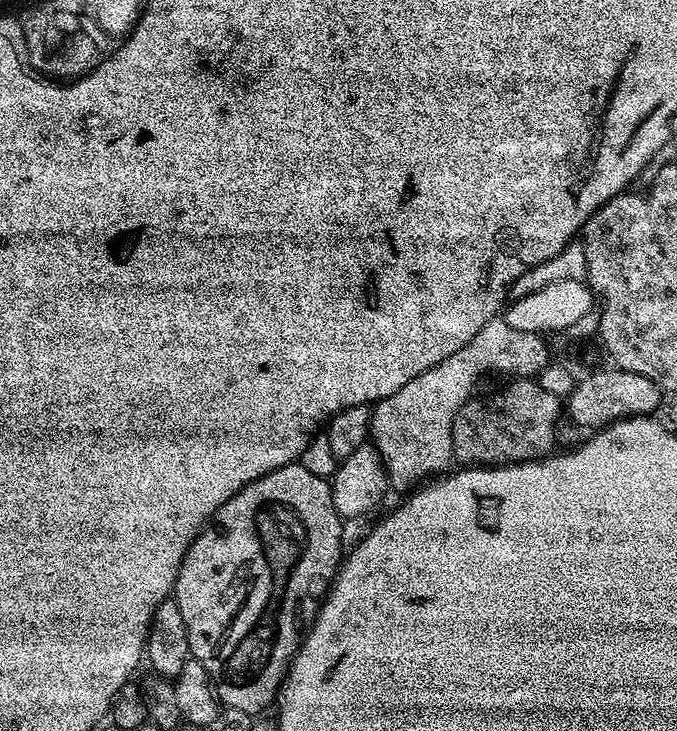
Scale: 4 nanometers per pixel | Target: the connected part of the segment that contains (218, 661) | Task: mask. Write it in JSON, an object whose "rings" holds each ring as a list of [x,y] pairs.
{"rings":[[[297,462],[287,464],[254,482],[250,482],[234,498],[225,502],[218,511],[212,515],[211,520],[205,524],[201,532],[194,538],[194,542],[186,550],[182,558],[182,566],[178,570],[174,598],[178,602],[178,610],[182,610],[182,622],[186,626],[186,634],[190,642],[191,659],[197,660],[202,666],[206,666],[206,674],[210,674],[212,686],[216,689],[216,698],[225,709],[233,707],[237,710],[258,714],[268,703],[277,699],[283,685],[285,676],[288,675],[288,666],[296,652],[300,649],[302,637],[306,629],[316,619],[317,612],[328,589],[332,587],[342,563],[342,551],[340,552],[340,535],[343,534],[345,525],[340,515],[334,510],[334,498],[332,486],[327,479],[318,477],[306,470],[306,466]]]}

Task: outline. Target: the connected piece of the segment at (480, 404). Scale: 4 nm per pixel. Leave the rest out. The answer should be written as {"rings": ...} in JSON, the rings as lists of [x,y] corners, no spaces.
{"rings":[[[516,378],[511,382],[505,383],[505,386],[501,392],[496,392],[493,396],[484,396],[479,398],[473,398],[469,400],[466,406],[462,406],[462,410],[458,414],[458,418],[454,424],[454,430],[452,431],[452,450],[455,459],[464,466],[495,466],[497,464],[520,464],[524,460],[538,460],[541,459],[553,451],[552,443],[556,440],[556,423],[560,420],[560,408],[562,412],[562,400],[556,397],[554,394],[550,394],[549,391],[544,390],[542,386],[535,379],[532,378]]]}

